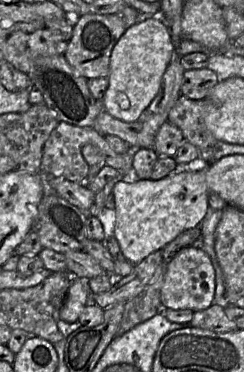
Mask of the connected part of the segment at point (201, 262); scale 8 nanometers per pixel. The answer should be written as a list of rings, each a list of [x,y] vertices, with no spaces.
[[[198,245],[180,249],[165,265],[164,281],[160,292],[163,309],[193,312],[205,310],[215,304],[216,275],[209,255]]]

